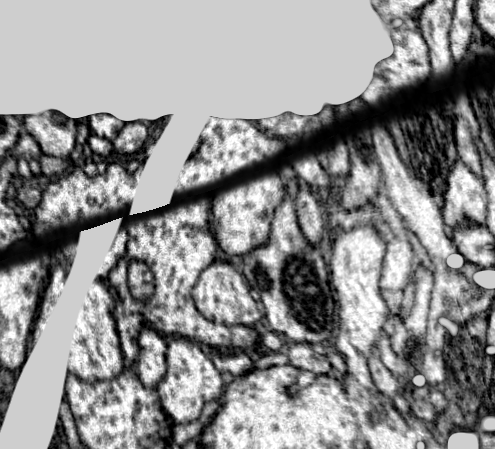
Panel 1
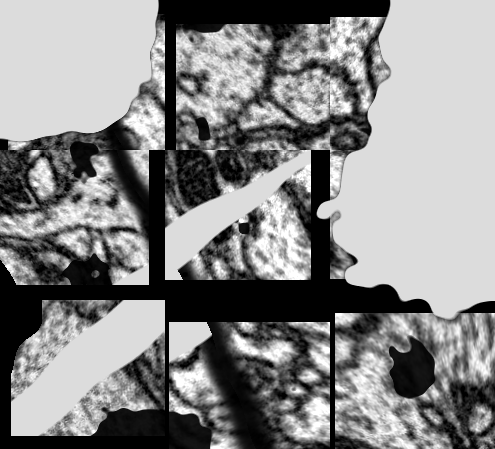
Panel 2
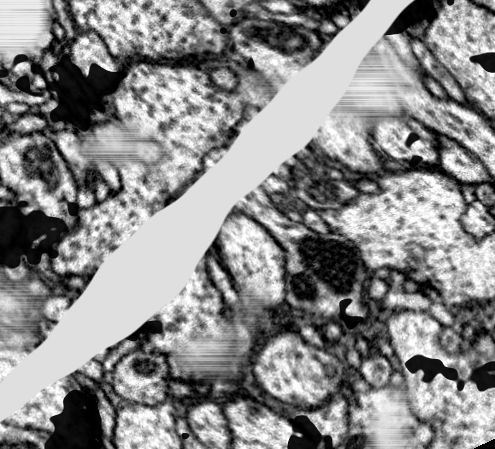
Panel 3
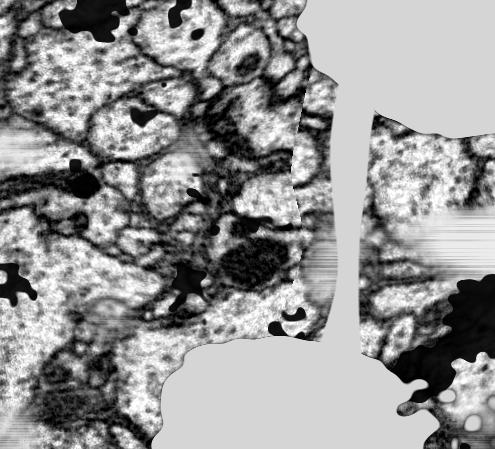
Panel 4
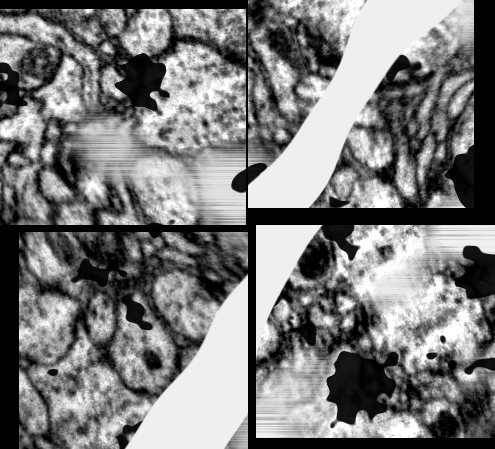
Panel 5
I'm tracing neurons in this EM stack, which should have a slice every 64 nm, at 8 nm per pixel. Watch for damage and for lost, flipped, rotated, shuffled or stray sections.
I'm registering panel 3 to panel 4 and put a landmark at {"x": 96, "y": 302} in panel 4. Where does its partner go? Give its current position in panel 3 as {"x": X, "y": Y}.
{"x": 450, "y": 354}

